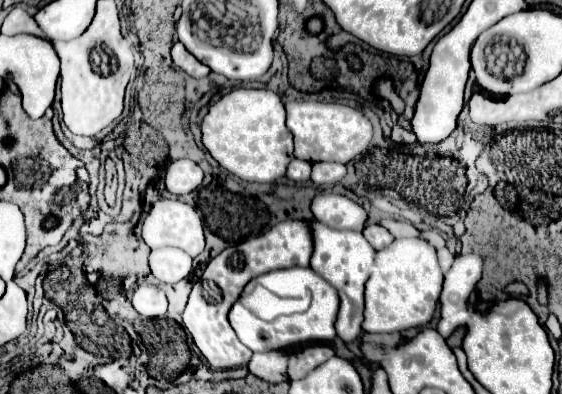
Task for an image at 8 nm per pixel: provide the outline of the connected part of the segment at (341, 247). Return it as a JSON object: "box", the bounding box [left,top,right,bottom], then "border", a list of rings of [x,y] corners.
{"box":[309,220,375,344],"border":[[[311,220],[309,226],[313,228],[313,256],[311,256],[311,270],[317,272],[321,278],[325,278],[337,292],[339,292],[339,316],[335,322],[337,336],[351,344],[361,338],[361,322],[363,322],[363,284],[367,282],[371,268],[375,264],[375,250],[369,246],[369,242],[361,236],[361,232],[353,230],[335,230],[319,220]]]}

